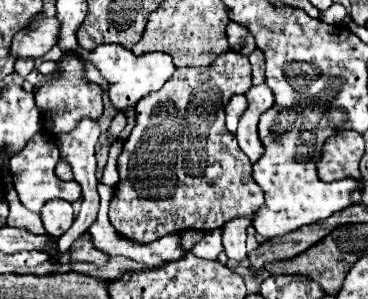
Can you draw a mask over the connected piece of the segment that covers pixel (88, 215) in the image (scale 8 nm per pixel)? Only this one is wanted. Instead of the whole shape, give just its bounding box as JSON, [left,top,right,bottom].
[56,118,100,258]

